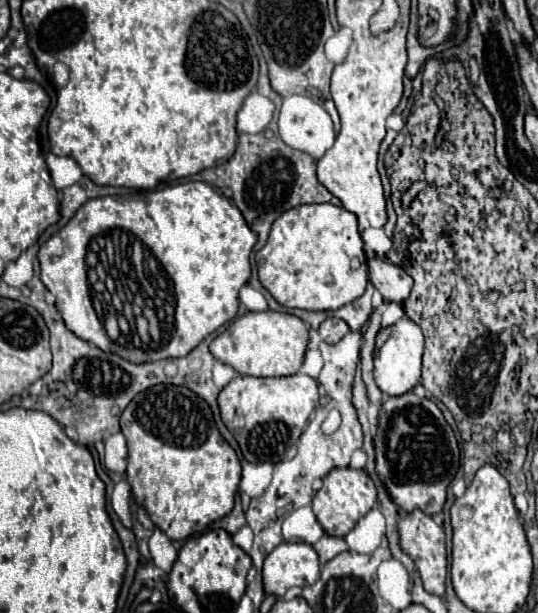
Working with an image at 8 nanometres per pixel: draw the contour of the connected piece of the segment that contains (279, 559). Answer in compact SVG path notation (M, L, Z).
M281 543L263 563L265 595L283 597L291 587L307 587L319 579L319 557L307 543Z

